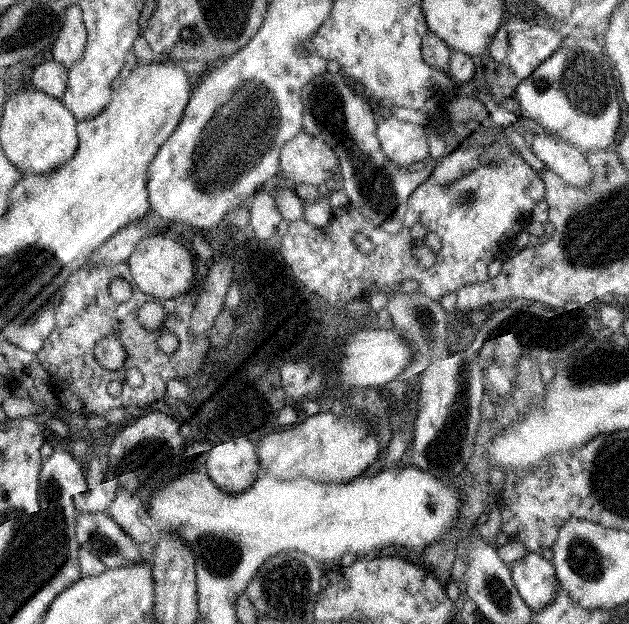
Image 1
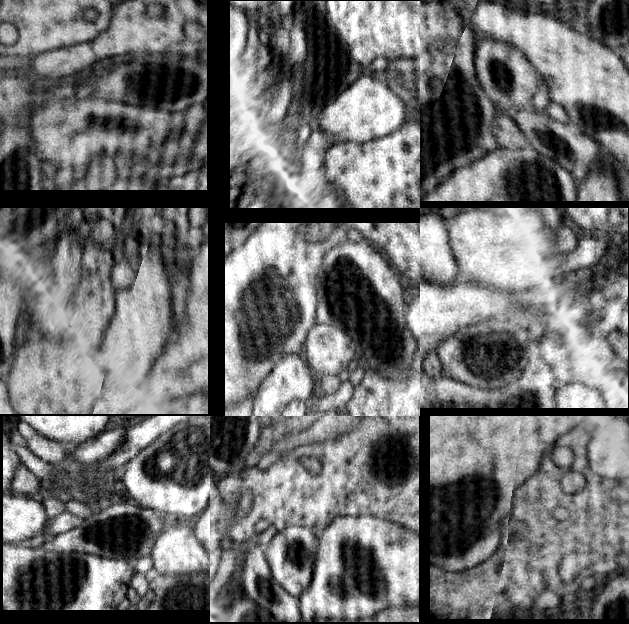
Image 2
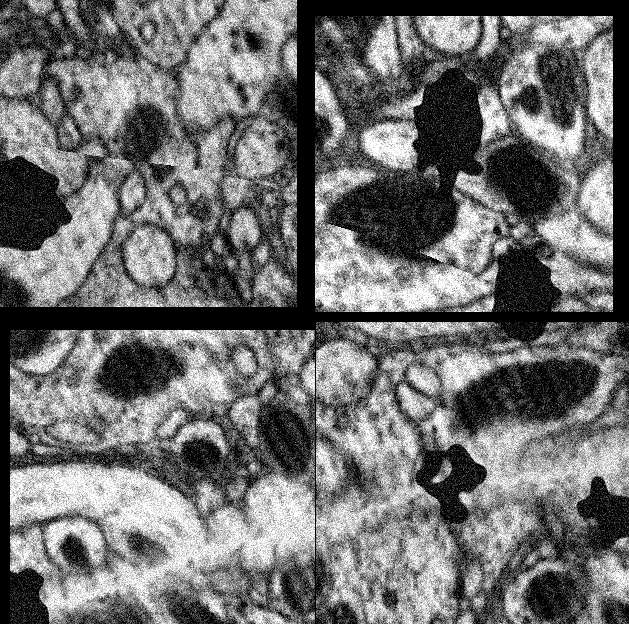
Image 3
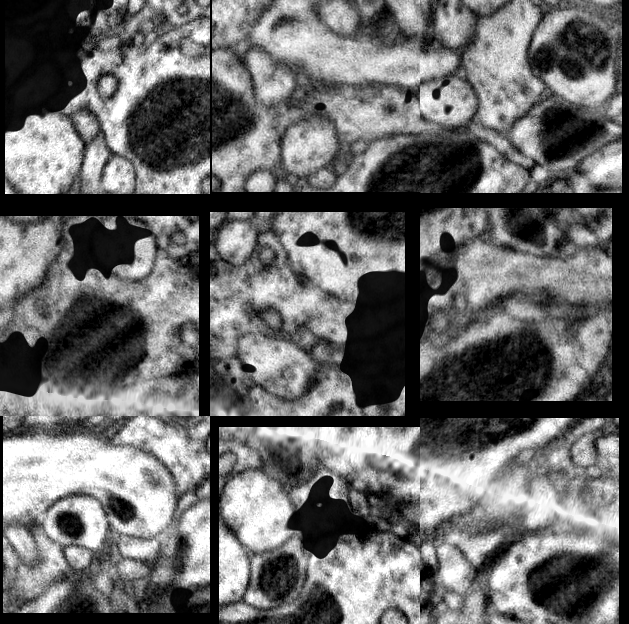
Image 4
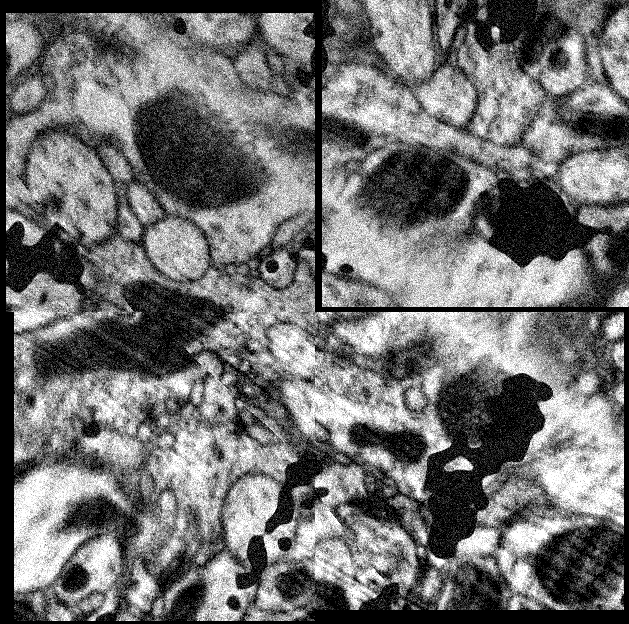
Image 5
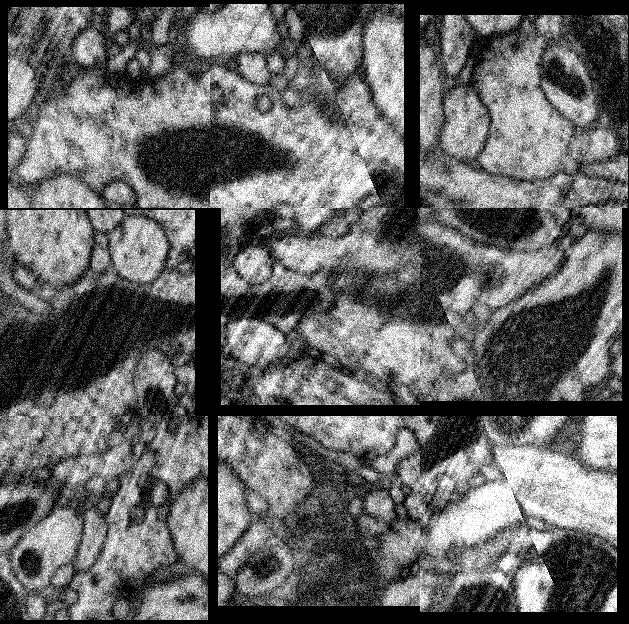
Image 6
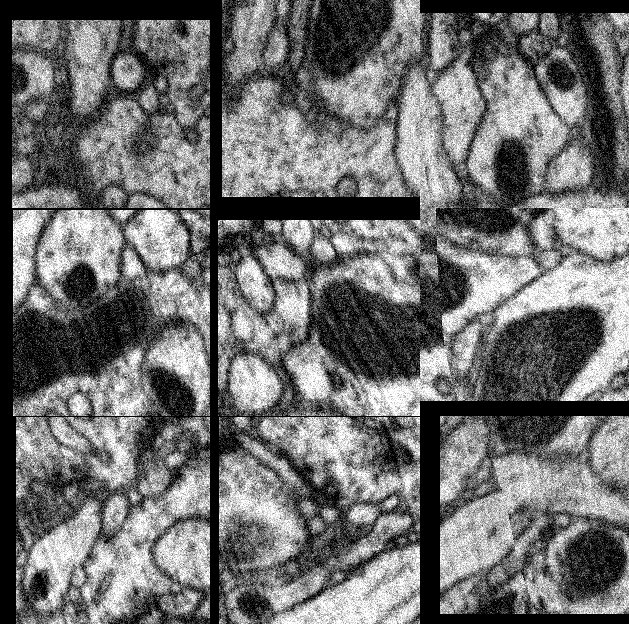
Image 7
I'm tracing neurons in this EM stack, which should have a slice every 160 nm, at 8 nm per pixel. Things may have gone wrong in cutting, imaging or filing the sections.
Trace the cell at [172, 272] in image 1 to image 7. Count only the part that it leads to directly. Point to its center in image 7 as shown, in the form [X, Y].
[163, 241]

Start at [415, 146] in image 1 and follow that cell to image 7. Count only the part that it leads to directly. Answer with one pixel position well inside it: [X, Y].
[458, 89]

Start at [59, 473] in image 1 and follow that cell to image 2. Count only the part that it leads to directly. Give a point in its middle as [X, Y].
[508, 75]

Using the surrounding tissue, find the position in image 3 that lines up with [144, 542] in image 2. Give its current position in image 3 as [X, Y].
[527, 188]

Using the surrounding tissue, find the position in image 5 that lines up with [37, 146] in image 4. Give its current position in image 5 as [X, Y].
[62, 155]

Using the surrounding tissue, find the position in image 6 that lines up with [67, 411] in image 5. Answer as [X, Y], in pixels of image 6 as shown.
[20, 428]

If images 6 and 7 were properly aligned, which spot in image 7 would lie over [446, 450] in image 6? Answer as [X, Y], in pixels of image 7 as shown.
[474, 462]

